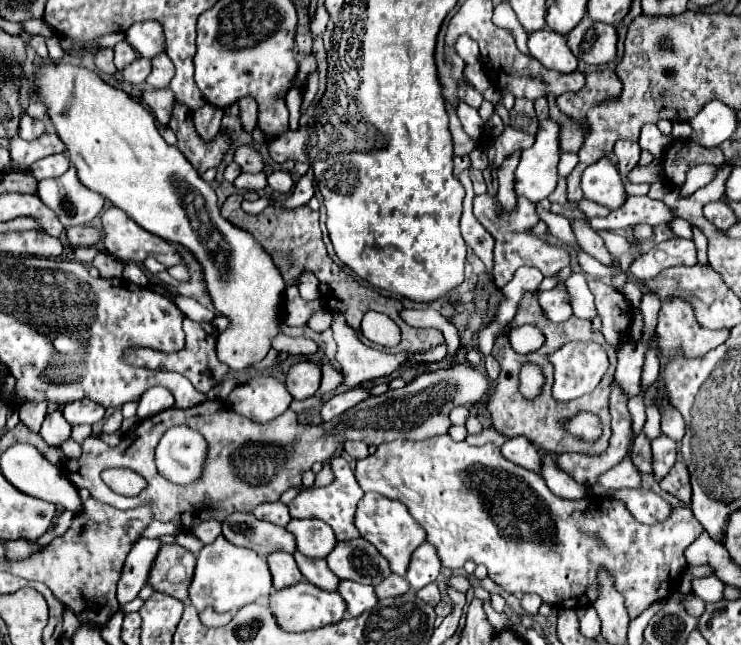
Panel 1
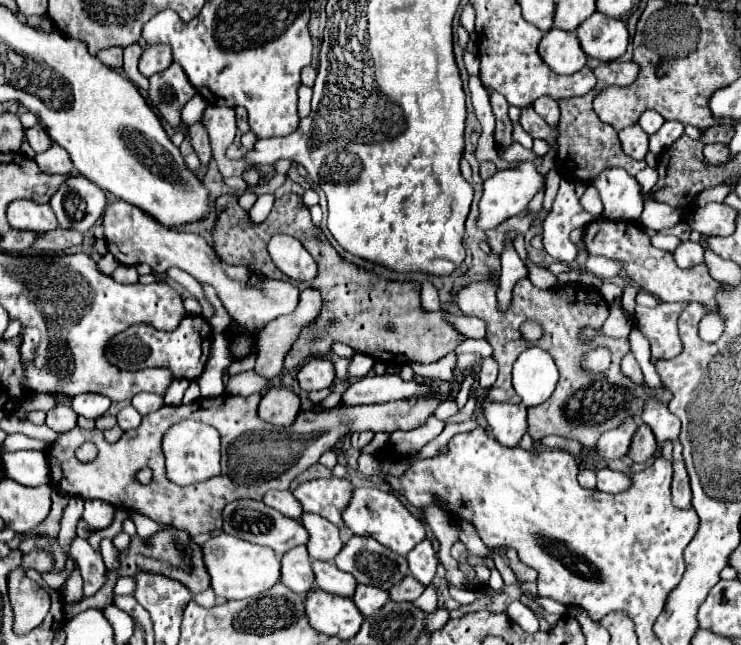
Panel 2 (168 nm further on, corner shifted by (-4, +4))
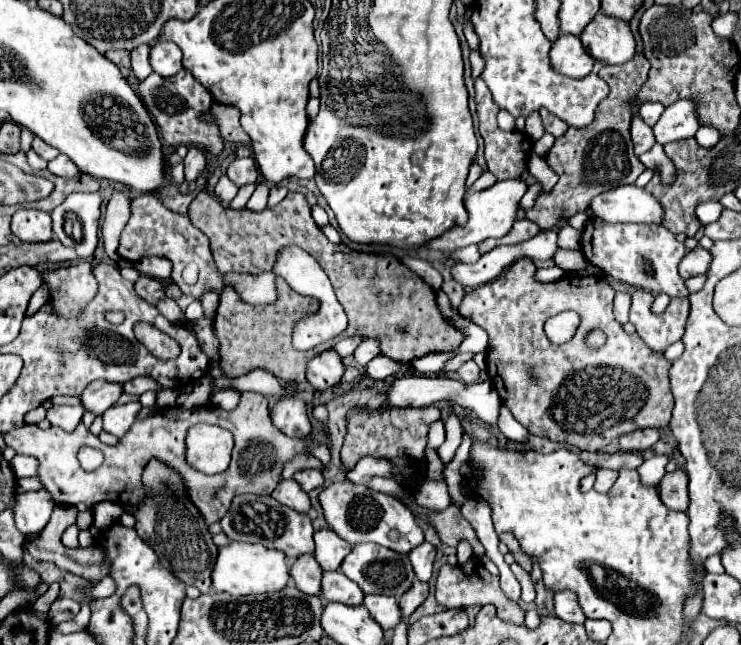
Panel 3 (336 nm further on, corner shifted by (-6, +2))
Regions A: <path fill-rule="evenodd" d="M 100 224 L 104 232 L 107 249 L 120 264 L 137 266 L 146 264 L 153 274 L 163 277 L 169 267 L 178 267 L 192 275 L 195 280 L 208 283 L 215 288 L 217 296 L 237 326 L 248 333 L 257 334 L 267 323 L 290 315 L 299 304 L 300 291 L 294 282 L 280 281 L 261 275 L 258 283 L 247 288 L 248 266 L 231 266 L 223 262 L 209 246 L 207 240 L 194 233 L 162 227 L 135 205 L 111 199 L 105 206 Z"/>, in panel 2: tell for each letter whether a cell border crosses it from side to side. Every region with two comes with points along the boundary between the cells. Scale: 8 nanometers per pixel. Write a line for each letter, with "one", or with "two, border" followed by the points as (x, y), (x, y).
A: one

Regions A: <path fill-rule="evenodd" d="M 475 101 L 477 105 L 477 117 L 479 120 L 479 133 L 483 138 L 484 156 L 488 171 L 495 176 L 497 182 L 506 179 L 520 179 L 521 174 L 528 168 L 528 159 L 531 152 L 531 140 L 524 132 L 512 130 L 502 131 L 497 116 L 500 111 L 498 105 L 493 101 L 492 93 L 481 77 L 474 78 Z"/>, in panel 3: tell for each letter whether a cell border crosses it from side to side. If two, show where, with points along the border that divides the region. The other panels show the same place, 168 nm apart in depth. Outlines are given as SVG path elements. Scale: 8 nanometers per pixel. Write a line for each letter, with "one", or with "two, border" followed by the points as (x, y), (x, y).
A: one

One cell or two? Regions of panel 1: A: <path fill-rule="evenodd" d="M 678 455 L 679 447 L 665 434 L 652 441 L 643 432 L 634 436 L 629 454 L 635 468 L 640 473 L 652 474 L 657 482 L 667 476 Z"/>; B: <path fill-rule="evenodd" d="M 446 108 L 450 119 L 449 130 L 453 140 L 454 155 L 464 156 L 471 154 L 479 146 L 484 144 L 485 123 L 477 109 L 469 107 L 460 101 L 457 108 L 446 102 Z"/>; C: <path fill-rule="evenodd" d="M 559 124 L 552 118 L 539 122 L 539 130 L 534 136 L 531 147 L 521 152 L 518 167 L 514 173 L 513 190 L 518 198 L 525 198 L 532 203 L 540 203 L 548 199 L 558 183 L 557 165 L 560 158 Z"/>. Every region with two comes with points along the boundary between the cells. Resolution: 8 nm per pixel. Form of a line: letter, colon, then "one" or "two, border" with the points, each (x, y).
A: two, border (651, 440), (651, 457), (652, 473)
B: two, border (456, 108), (456, 116), (463, 130), (471, 138), (478, 137), (481, 139)
C: one

